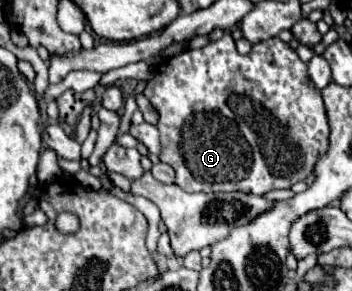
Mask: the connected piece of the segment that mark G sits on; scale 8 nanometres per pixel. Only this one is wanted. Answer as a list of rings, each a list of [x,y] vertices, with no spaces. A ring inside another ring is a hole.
[[[226,33],[220,41],[208,43],[202,49],[186,49],[186,51],[170,57],[168,61],[162,61],[156,67],[152,79],[148,81],[148,85],[144,89],[144,95],[150,99],[150,103],[158,111],[158,131],[160,131],[160,145],[162,145],[162,151],[158,157],[162,163],[168,163],[174,169],[174,173],[176,173],[174,183],[180,189],[184,189],[186,193],[194,193],[194,191],[204,191],[204,193],[242,191],[242,193],[264,195],[264,193],[274,191],[274,189],[290,189],[294,183],[308,179],[312,175],[318,159],[328,151],[330,127],[328,127],[328,117],[326,117],[320,89],[312,83],[312,79],[308,75],[308,65],[298,57],[296,49],[292,49],[288,43],[284,43],[278,37],[252,45],[252,51],[248,55],[240,55],[236,51],[236,45],[234,45],[234,39],[230,33]]]

